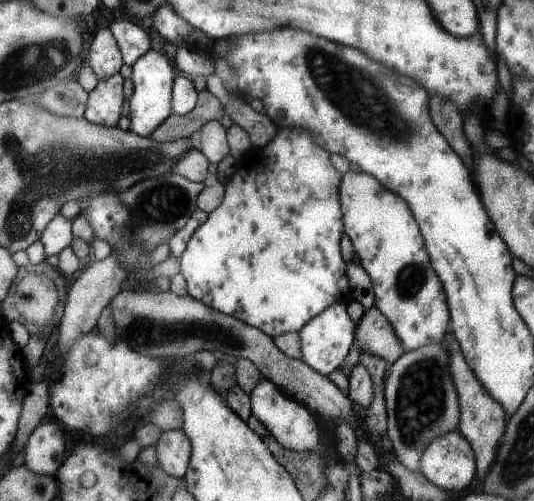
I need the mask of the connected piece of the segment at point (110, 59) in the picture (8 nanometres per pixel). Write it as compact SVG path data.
M106 27L100 29L93 37L90 52L87 57L90 65L100 80L113 77L122 67L122 53L117 39Z

